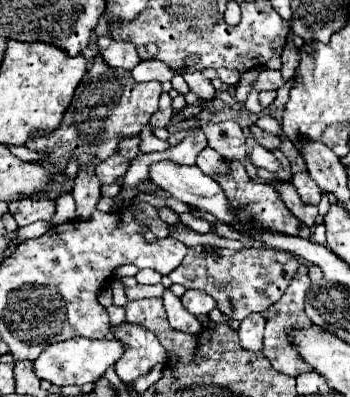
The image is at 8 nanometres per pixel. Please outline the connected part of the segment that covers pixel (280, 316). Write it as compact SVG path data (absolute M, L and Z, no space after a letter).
M302 264L294 276L294 280L290 282L288 290L284 292L284 296L274 304L270 306L270 310L266 312L266 330L264 330L264 356L270 360L270 364L286 374L286 376L298 376L302 372L310 372L312 368L298 356L298 350L296 346L290 342L288 334L286 334L286 328L288 326L302 326L302 328L308 328L312 322L310 318L304 314L304 298L306 298L306 292L310 288L310 278L308 278L308 268Z

